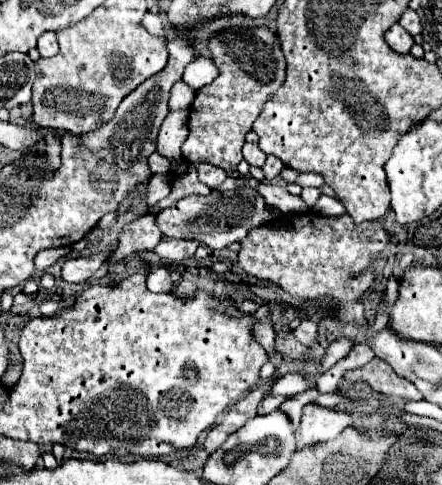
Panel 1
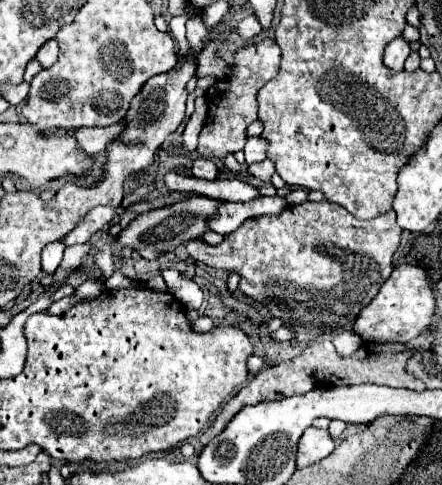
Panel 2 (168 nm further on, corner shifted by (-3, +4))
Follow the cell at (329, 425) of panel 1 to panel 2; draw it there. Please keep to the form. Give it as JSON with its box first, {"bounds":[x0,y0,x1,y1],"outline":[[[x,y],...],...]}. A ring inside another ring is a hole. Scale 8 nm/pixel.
{"bounds":[296,425,336,467],"outline":[[[310,425],[304,431],[304,435],[300,437],[296,465],[298,467],[308,467],[312,463],[318,463],[320,459],[328,457],[334,447],[336,447],[336,443],[334,443],[332,435],[328,433],[328,429],[318,429],[318,427]]]}

